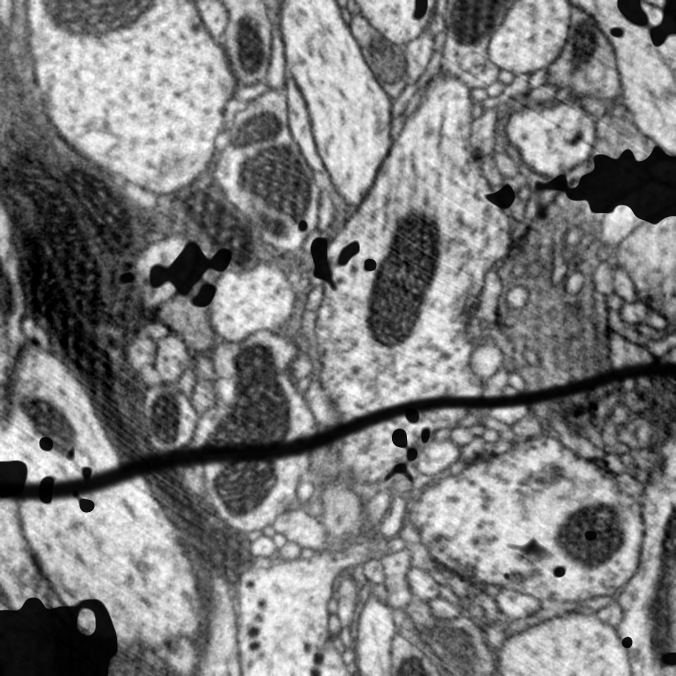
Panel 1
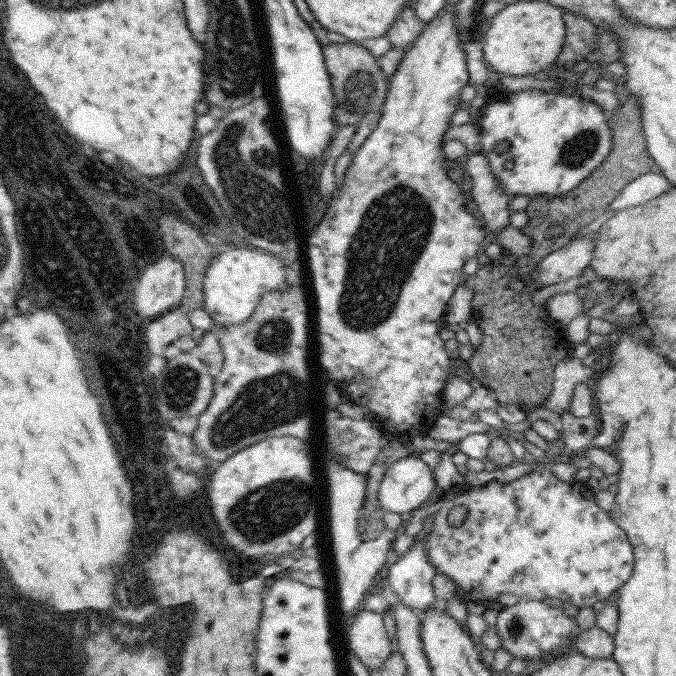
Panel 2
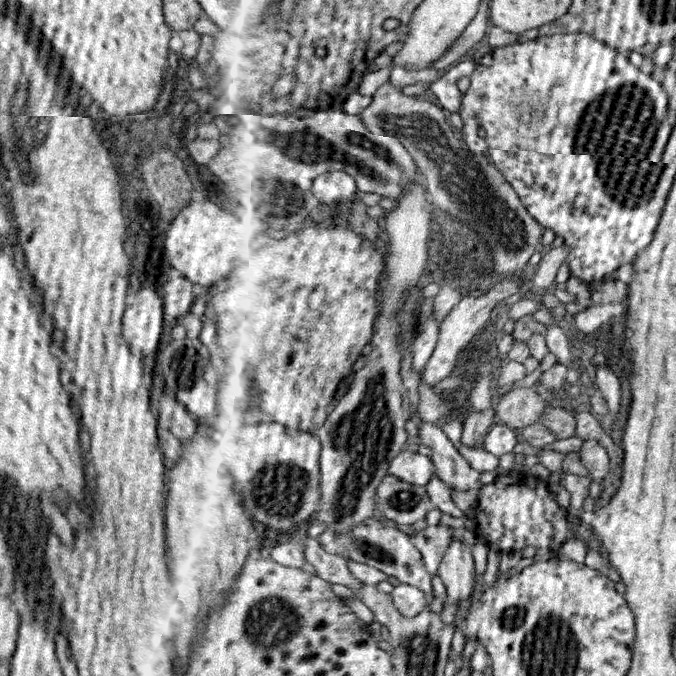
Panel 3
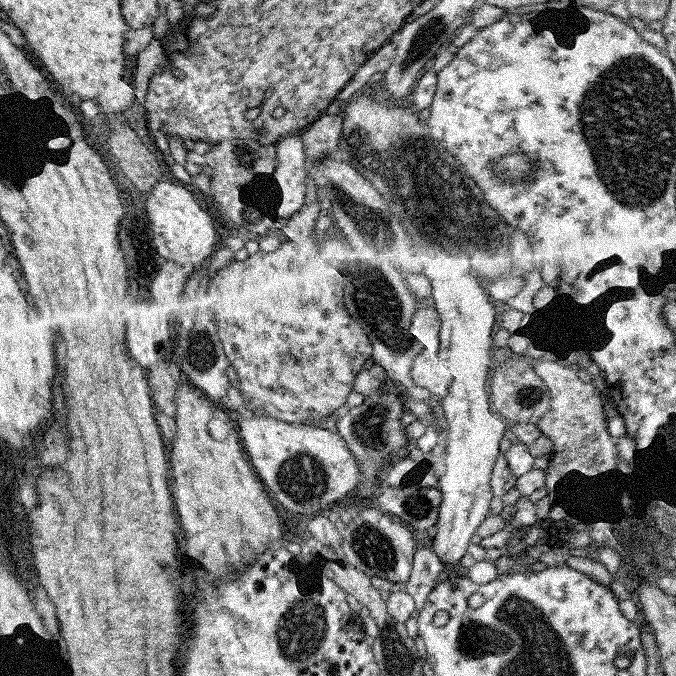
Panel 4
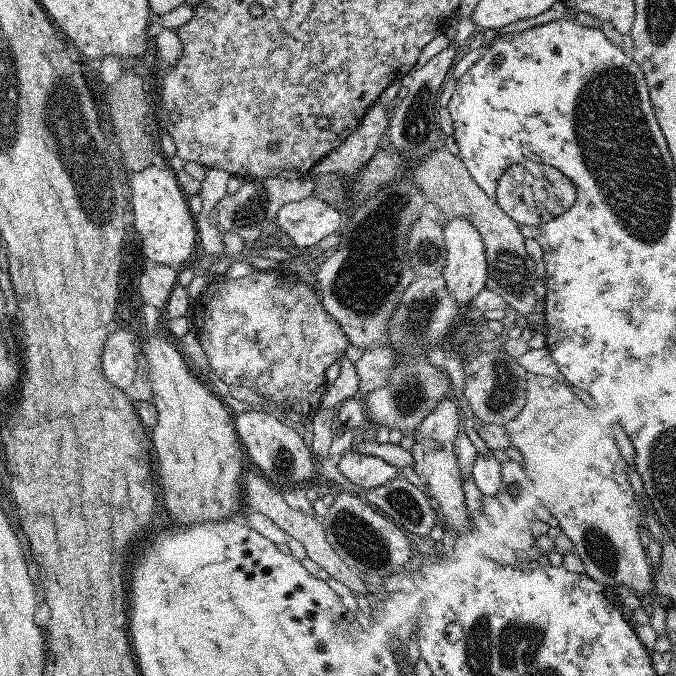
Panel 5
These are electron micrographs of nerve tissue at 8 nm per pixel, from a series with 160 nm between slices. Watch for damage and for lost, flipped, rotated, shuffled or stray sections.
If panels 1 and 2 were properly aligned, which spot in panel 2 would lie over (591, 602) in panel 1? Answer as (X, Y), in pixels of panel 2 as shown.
(598, 613)

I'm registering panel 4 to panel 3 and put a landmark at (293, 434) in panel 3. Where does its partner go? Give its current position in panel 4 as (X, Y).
(305, 438)

